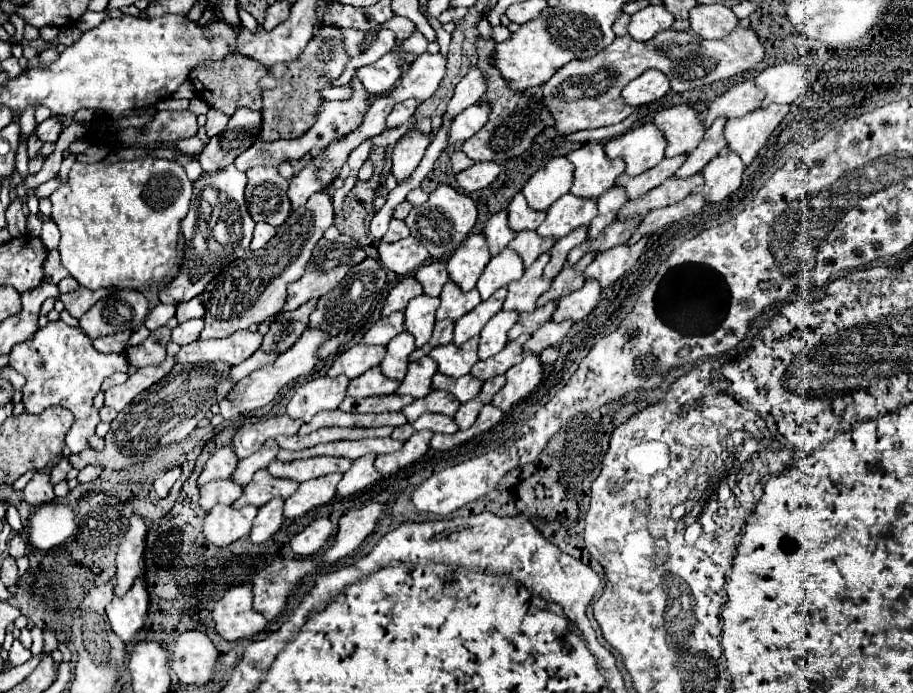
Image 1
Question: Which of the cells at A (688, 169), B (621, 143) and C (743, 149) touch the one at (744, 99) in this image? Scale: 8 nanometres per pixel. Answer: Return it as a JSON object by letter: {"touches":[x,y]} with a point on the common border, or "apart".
{"A":{"touches":[714,120]},"B":"apart","C":{"touches":[744,114]}}

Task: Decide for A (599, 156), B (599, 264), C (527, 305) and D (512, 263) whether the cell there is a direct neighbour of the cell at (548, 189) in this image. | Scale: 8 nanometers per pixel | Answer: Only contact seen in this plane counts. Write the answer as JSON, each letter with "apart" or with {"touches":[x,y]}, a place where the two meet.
{"A":{"touches":[572,172]},"B":"apart","C":"apart","D":"apart"}

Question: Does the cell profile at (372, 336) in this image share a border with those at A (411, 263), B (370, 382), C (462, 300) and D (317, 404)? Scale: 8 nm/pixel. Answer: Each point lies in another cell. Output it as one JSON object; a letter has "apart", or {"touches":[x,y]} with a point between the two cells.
{"A":"apart","B":"apart","C":"apart","D":"apart"}

